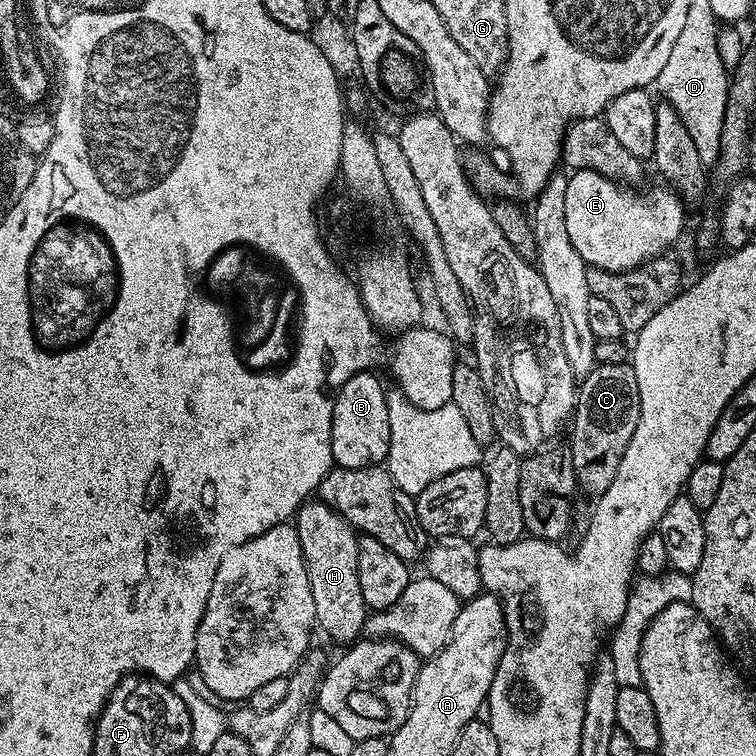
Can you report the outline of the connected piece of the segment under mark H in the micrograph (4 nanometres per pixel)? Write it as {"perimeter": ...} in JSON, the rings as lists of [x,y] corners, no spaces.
{"perimeter":[[[318,498],[309,499],[301,504],[294,517],[294,527],[310,578],[319,631],[324,631],[330,639],[344,644],[340,646],[348,646],[359,641],[370,610],[362,598],[362,585],[358,583],[356,529],[346,522],[342,514],[338,514]]]}

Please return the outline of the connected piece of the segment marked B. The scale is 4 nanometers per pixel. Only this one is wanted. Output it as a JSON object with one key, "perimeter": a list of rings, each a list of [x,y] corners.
{"perimeter":[[[365,370],[354,374],[336,389],[332,402],[332,459],[341,468],[375,468],[388,459],[390,414],[386,410],[388,392],[375,376]]]}

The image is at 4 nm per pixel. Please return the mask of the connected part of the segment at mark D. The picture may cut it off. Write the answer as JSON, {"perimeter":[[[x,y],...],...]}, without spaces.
{"perimeter":[[[690,18],[686,26],[682,26],[682,34],[678,34],[678,42],[674,42],[674,50],[670,50],[670,59],[662,66],[662,74],[658,74],[654,88],[664,95],[661,96],[663,103],[674,106],[678,118],[686,122],[686,130],[690,130],[690,138],[694,138],[694,146],[698,149],[698,158],[702,158],[705,166],[712,166],[719,158],[730,72],[716,49],[717,21],[696,19]]]}

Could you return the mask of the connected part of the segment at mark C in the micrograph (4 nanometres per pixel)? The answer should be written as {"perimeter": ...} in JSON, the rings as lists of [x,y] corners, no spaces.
{"perimeter":[[[631,363],[626,364],[597,364],[592,369],[591,374],[583,377],[579,381],[578,391],[576,393],[576,411],[574,419],[570,424],[570,432],[572,428],[572,449],[570,455],[572,458],[572,468],[576,472],[579,483],[586,491],[592,495],[592,498],[598,498],[606,490],[610,490],[610,482],[614,482],[614,474],[618,474],[618,462],[622,462],[622,454],[626,454],[626,446],[630,446],[630,438],[634,438],[634,426],[638,426],[638,414],[640,413],[640,395],[638,394],[638,378],[634,374]]]}

